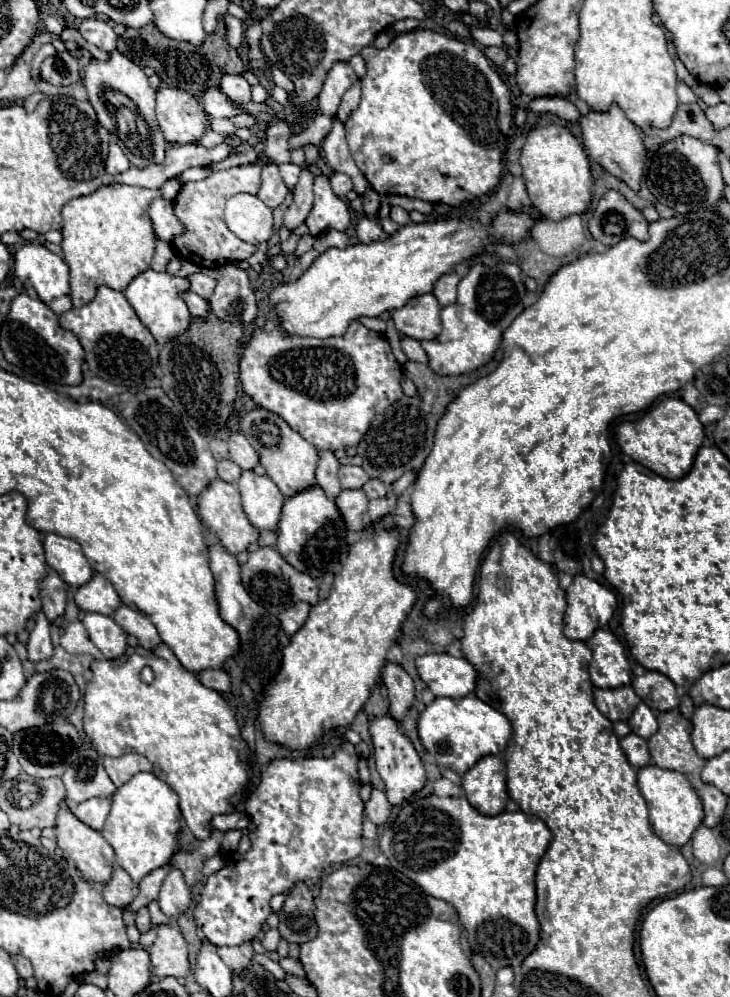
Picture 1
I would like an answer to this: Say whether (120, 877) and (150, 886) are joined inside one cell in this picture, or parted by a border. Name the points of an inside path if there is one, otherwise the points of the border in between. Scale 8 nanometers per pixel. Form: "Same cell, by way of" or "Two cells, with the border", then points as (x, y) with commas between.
Two cells, with the border (124, 910), (125, 907), (129, 906), (134, 901), (134, 898), (136, 898), (136, 896), (139, 894), (139, 888), (137, 883)

